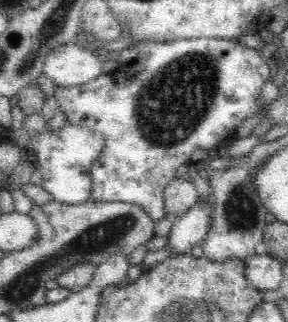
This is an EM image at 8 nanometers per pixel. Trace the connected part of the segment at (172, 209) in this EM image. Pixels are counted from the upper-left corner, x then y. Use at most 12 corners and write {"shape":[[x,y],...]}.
{"shape":[[174,179],[164,191],[164,217],[198,203],[193,183]]}

